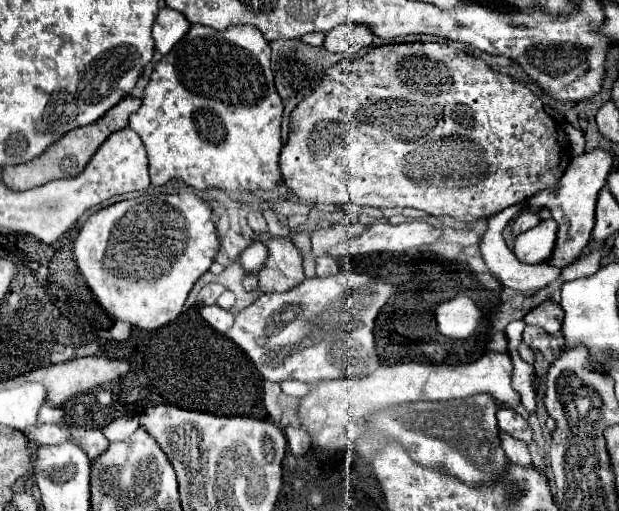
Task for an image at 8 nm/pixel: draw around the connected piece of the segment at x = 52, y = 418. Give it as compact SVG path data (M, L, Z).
M45 404L37 414L37 422L39 424L61 424L63 416L65 416L65 412L61 408L51 408Z

